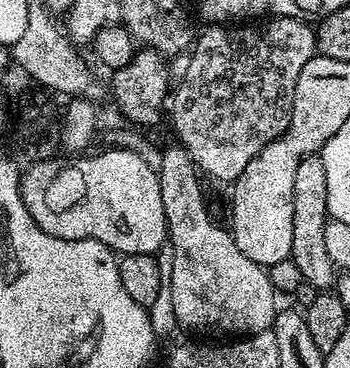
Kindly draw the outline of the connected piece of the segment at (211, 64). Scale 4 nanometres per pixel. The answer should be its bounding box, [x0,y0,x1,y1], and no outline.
[170,16,318,182]

